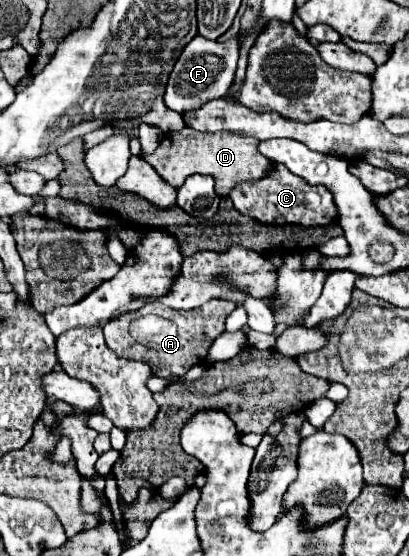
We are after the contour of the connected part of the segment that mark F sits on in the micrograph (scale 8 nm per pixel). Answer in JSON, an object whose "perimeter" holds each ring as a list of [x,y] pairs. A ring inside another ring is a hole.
{"perimeter":[[[242,33],[234,35],[228,41],[210,41],[202,35],[196,35],[184,47],[180,59],[174,65],[174,71],[170,73],[166,95],[164,95],[166,105],[174,111],[186,113],[186,111],[198,109],[202,103],[206,103],[210,99],[224,97],[234,81],[234,71],[236,71],[240,47],[242,47]]]}

